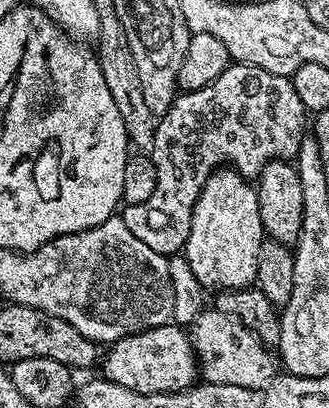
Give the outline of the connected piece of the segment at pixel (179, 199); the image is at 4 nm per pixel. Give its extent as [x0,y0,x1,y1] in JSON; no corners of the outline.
[119,62,307,257]

